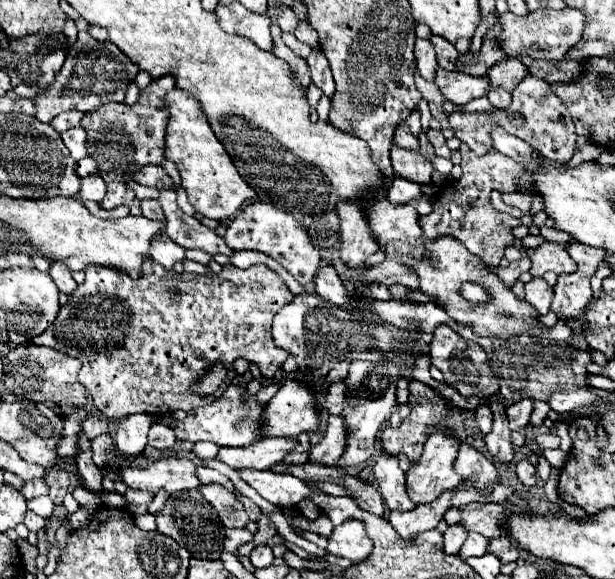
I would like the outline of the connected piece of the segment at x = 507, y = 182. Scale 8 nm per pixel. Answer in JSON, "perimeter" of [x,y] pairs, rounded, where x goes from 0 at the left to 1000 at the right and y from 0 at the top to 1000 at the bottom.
{"perimeter":[[[750,250],[750,288],[753,302],[746,313],[733,313],[704,340],[704,364],[698,371],[681,375],[681,392],[688,396],[694,413],[711,413],[720,406],[746,413],[769,440],[776,440],[792,461],[811,461],[818,447],[818,430],[834,423],[831,396],[841,392],[847,382],[841,375],[828,375],[811,368],[798,354],[798,330],[808,326],[815,333],[837,330],[837,313],[850,302],[850,285],[834,278],[831,271],[815,268],[811,261],[798,257],[792,268],[776,271],[766,257]]]}

